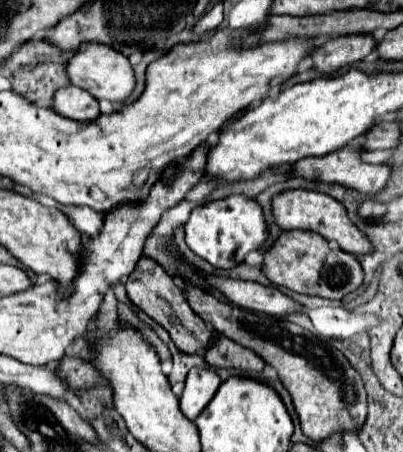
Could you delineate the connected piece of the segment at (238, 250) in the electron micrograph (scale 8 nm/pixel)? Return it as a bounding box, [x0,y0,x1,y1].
[185,194,269,268]

